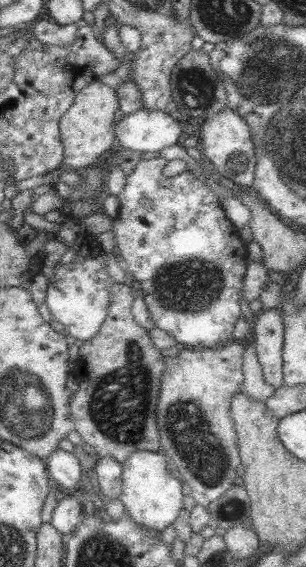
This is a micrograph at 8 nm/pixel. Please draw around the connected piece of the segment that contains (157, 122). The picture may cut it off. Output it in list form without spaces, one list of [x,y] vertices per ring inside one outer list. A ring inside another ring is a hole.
[[[140,108],[113,123],[117,146],[134,152],[160,152],[184,138],[181,123],[163,111]]]

